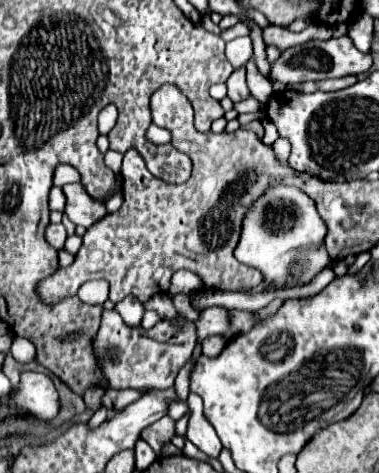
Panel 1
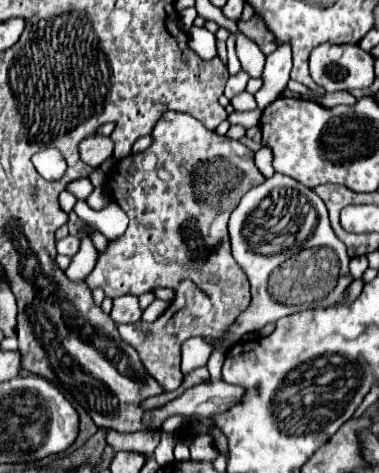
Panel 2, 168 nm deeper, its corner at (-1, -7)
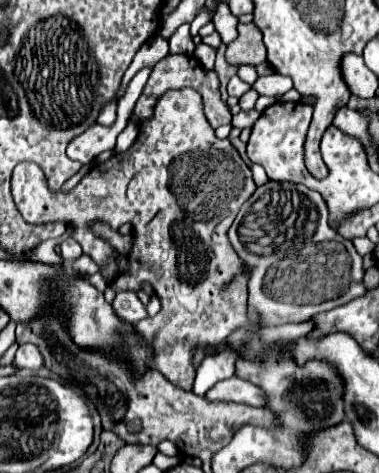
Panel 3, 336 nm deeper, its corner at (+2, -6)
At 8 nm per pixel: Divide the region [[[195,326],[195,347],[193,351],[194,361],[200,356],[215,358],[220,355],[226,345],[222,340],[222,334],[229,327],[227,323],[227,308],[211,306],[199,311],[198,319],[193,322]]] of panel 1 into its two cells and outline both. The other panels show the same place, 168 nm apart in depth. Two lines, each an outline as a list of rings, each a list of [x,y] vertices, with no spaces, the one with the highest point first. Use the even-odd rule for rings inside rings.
[[[211,306],[199,311],[198,319],[193,322],[195,326],[194,361],[202,356],[202,342],[209,336],[222,334],[229,327],[227,323],[227,308]]]
[[[217,334],[215,336],[209,336],[202,342],[202,355],[208,356],[209,358],[215,358],[224,350],[225,345],[226,342],[222,340],[222,336]]]

